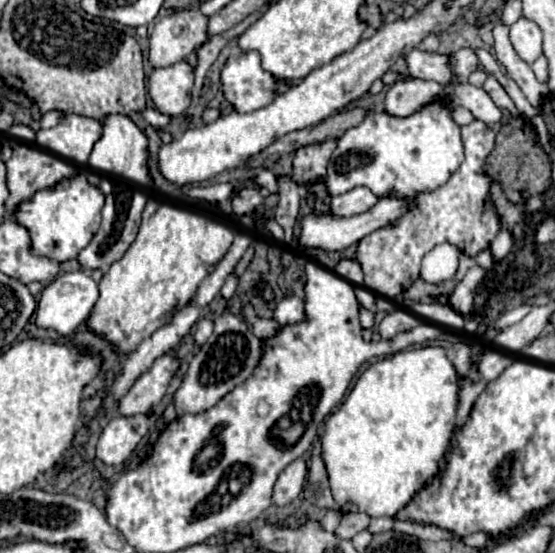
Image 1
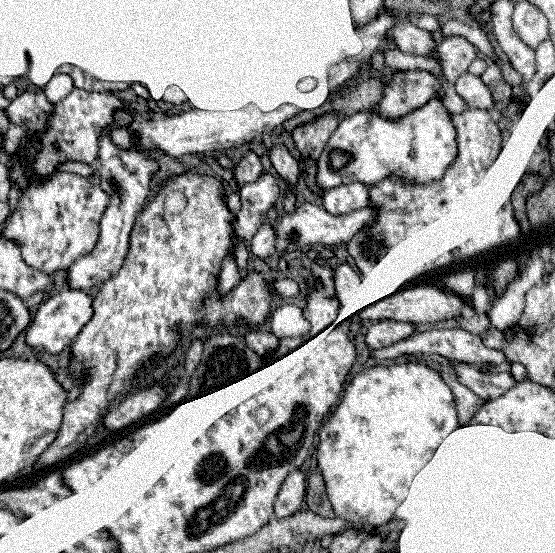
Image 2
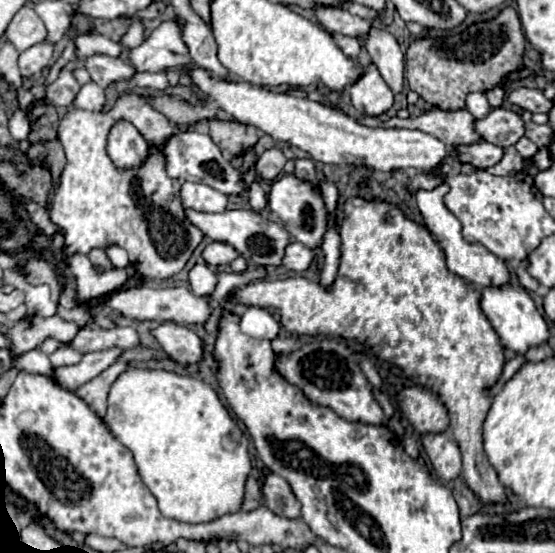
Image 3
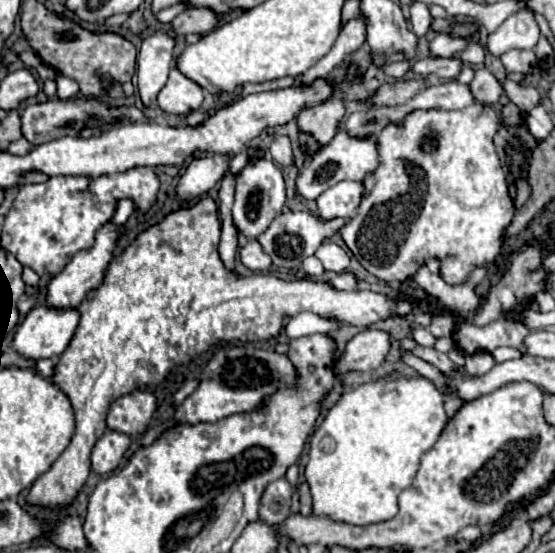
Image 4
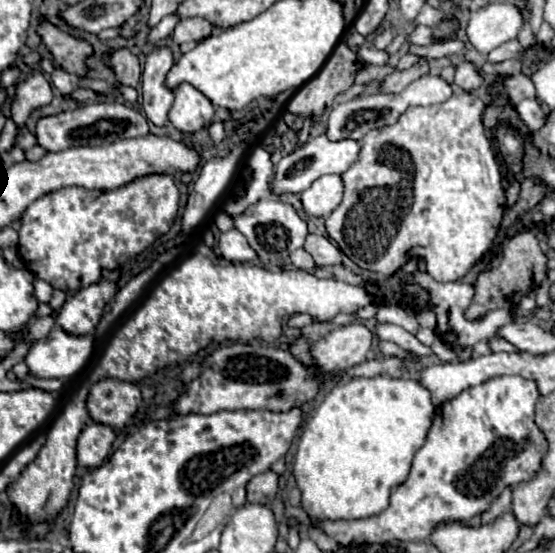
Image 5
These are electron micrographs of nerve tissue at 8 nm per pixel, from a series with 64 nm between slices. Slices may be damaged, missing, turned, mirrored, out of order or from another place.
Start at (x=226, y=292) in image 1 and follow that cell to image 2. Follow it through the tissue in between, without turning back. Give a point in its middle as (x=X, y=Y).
(x=230, y=275)

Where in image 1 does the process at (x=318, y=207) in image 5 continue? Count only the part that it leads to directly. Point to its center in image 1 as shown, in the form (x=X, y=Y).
(x=359, y=200)

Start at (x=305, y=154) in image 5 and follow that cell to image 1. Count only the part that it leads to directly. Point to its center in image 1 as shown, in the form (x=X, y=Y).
(x=409, y=156)

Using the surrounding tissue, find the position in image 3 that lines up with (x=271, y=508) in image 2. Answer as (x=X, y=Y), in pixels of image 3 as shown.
(x=299, y=509)

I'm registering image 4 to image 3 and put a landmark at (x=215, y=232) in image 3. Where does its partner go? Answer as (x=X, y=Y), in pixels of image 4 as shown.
(x=333, y=233)

